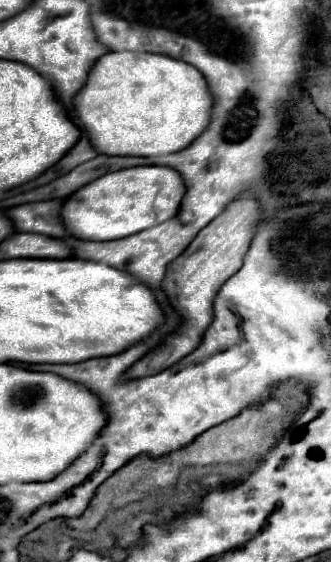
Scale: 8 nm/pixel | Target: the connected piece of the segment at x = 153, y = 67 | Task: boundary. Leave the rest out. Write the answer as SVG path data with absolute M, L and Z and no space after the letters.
M107 52L73 98L91 146L107 156L161 156L187 148L209 124L213 96L201 72L171 56Z

